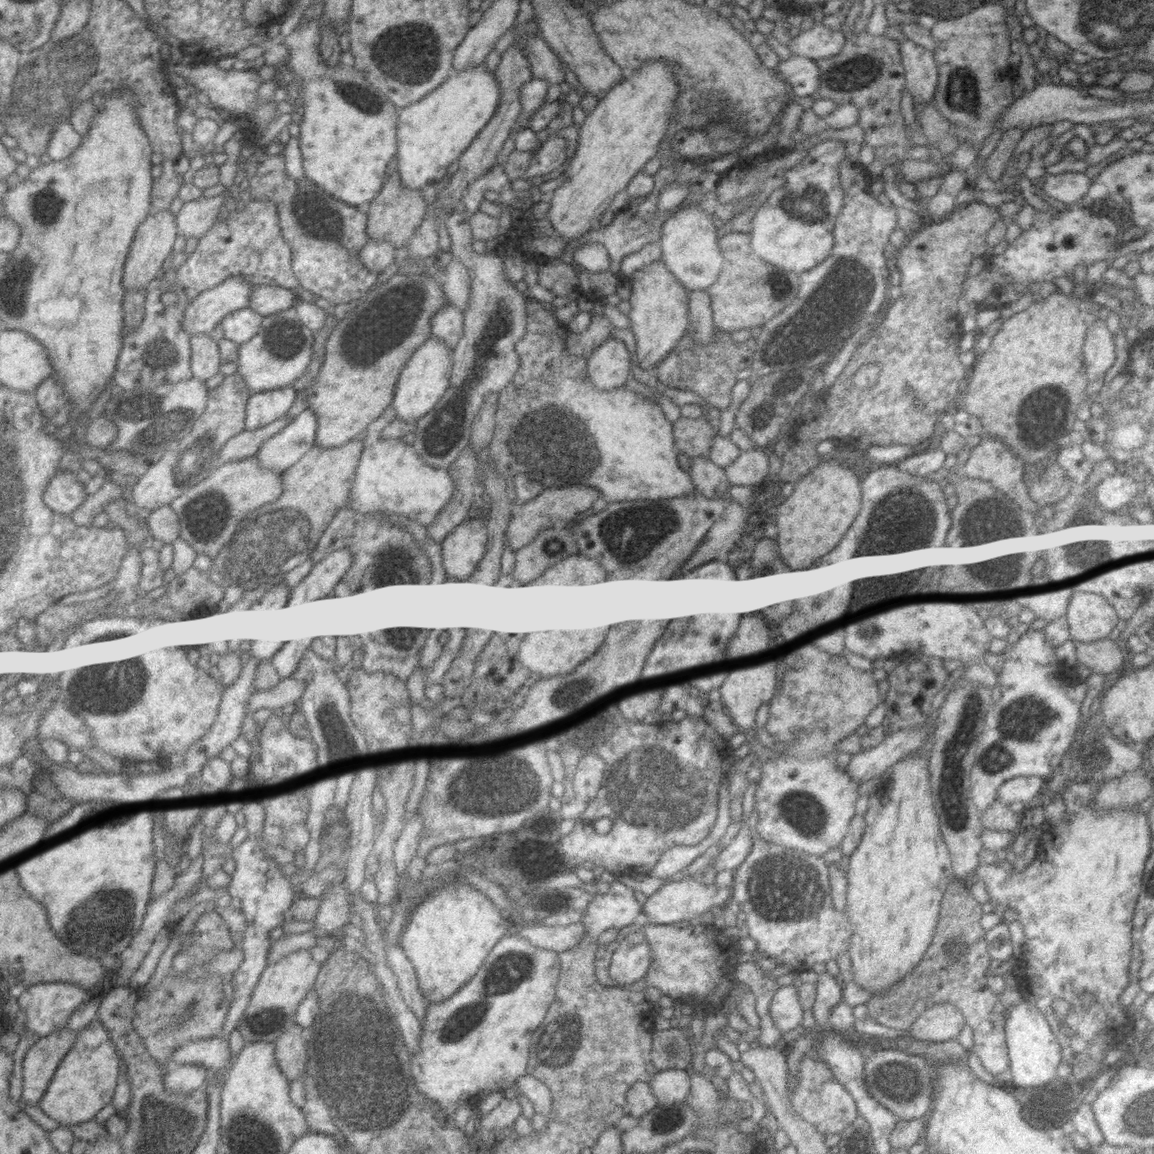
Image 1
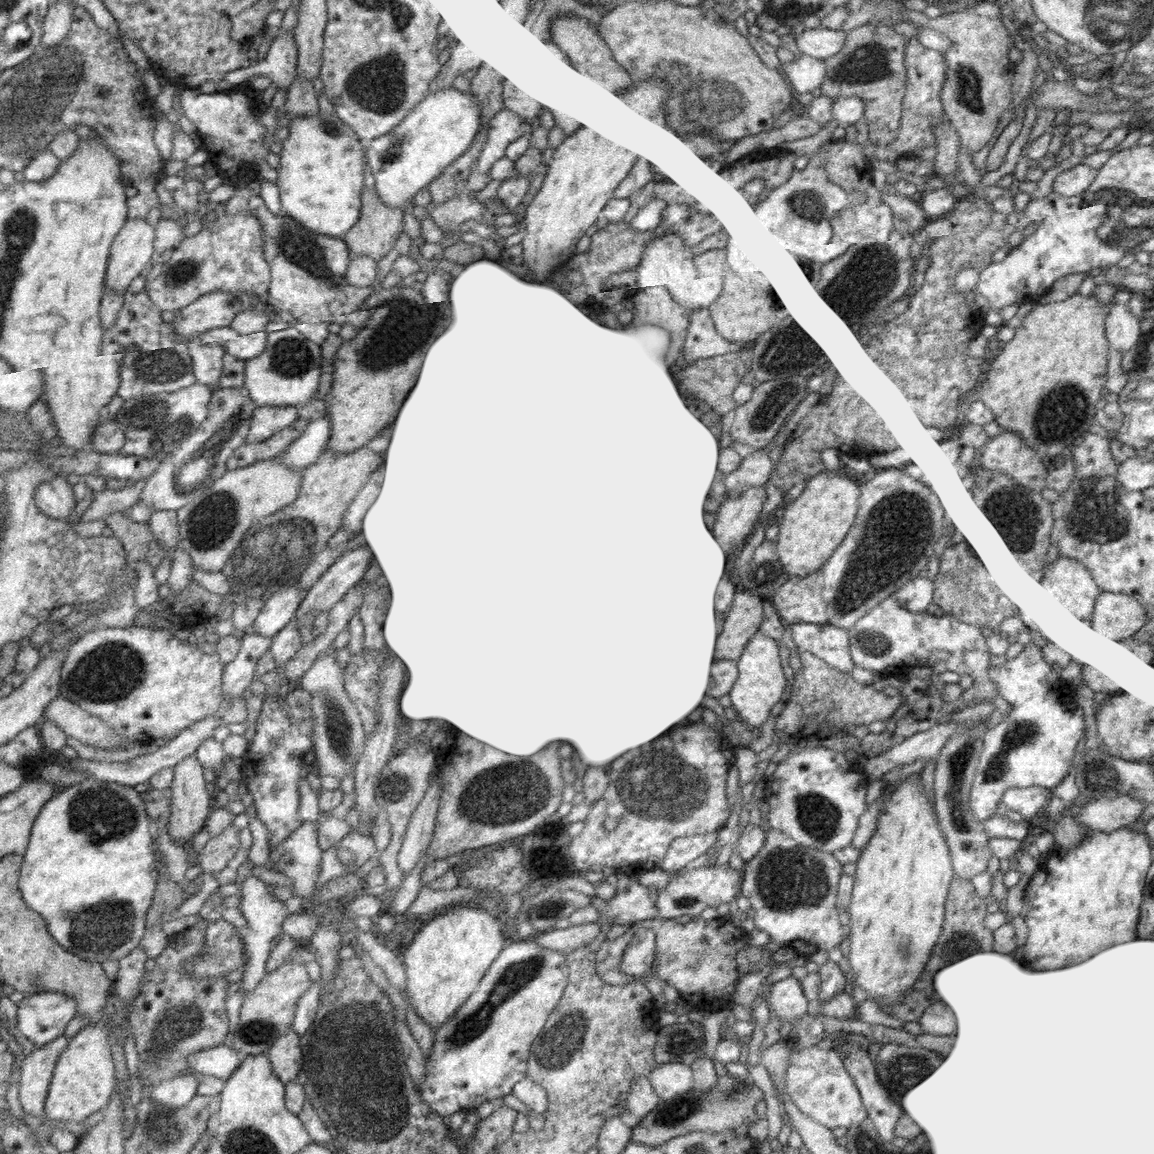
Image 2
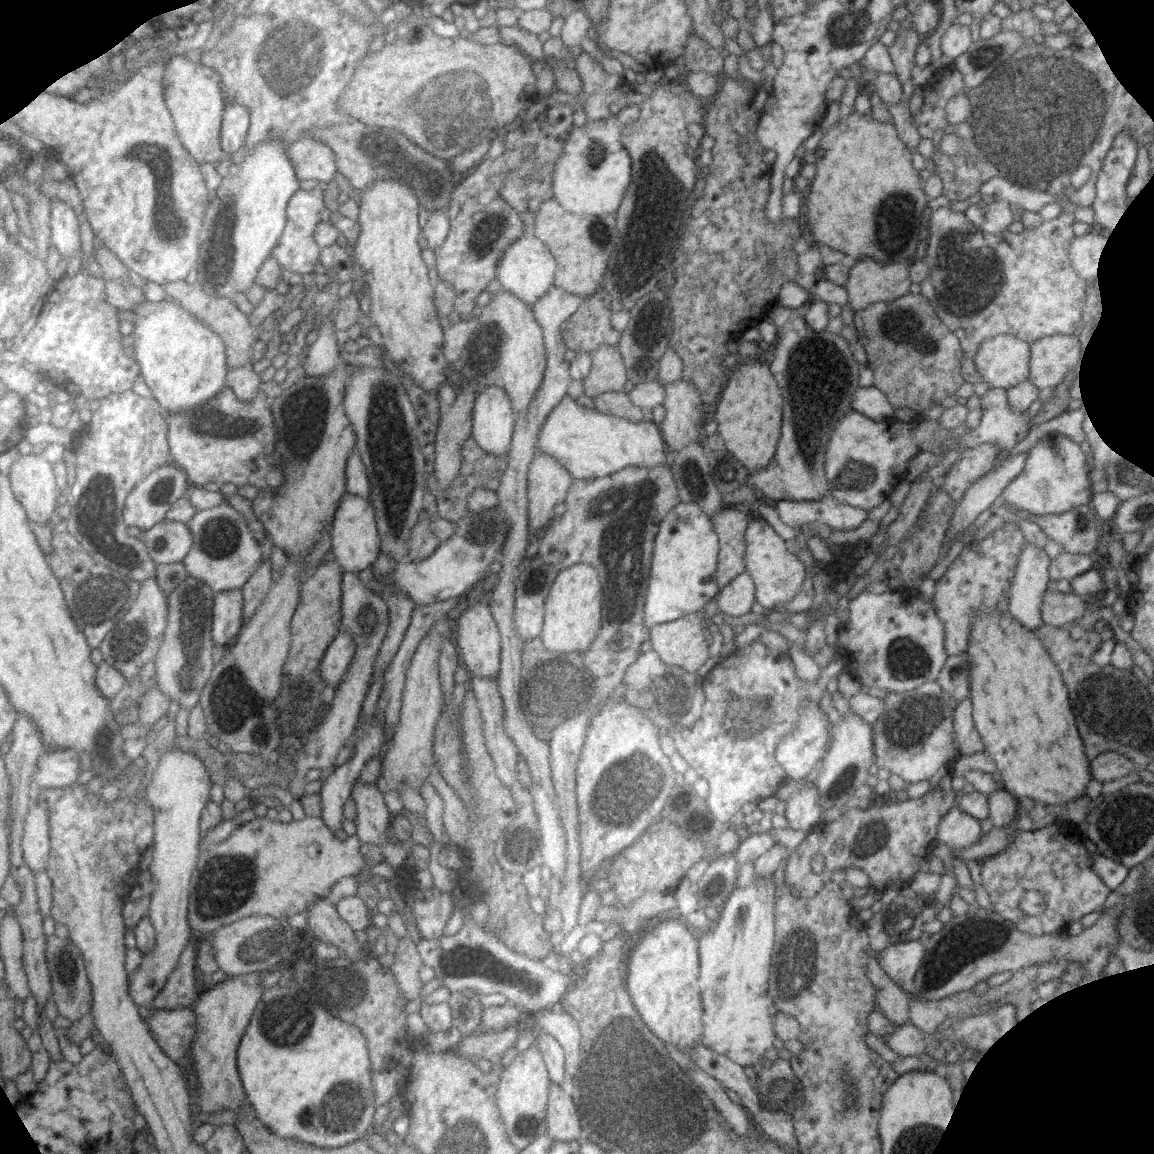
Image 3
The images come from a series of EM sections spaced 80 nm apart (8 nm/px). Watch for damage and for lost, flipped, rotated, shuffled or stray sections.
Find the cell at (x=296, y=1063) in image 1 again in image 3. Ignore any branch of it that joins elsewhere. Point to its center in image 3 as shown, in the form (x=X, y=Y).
(x=562, y=1124)

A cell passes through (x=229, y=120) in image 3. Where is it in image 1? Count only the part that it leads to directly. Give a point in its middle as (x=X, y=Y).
(x=473, y=51)

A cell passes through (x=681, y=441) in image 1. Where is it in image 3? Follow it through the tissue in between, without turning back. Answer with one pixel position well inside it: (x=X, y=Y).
(x=608, y=373)

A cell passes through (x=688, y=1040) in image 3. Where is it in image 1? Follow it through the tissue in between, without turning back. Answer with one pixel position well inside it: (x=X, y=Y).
(x=447, y=935)

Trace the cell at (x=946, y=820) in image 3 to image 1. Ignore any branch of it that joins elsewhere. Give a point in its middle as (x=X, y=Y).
(x=786, y=1010)

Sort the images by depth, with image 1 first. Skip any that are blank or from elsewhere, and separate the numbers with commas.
1, 2, 3

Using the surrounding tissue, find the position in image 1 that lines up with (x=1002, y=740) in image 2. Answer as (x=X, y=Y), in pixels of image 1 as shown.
(x=998, y=726)

